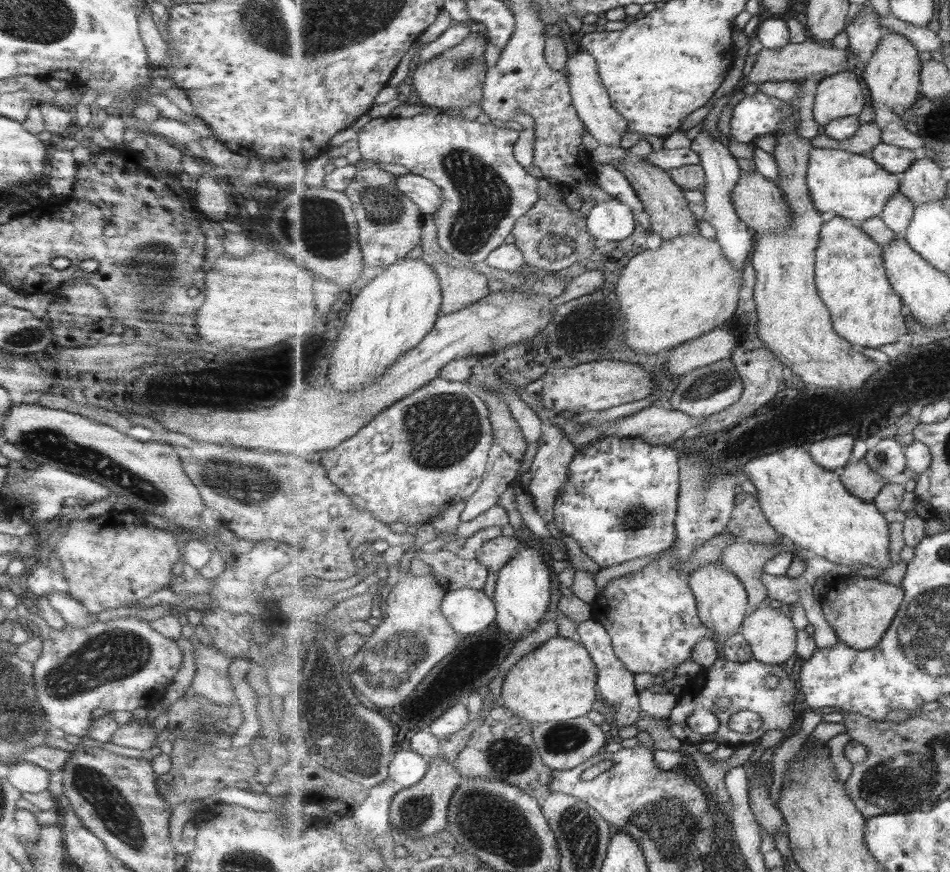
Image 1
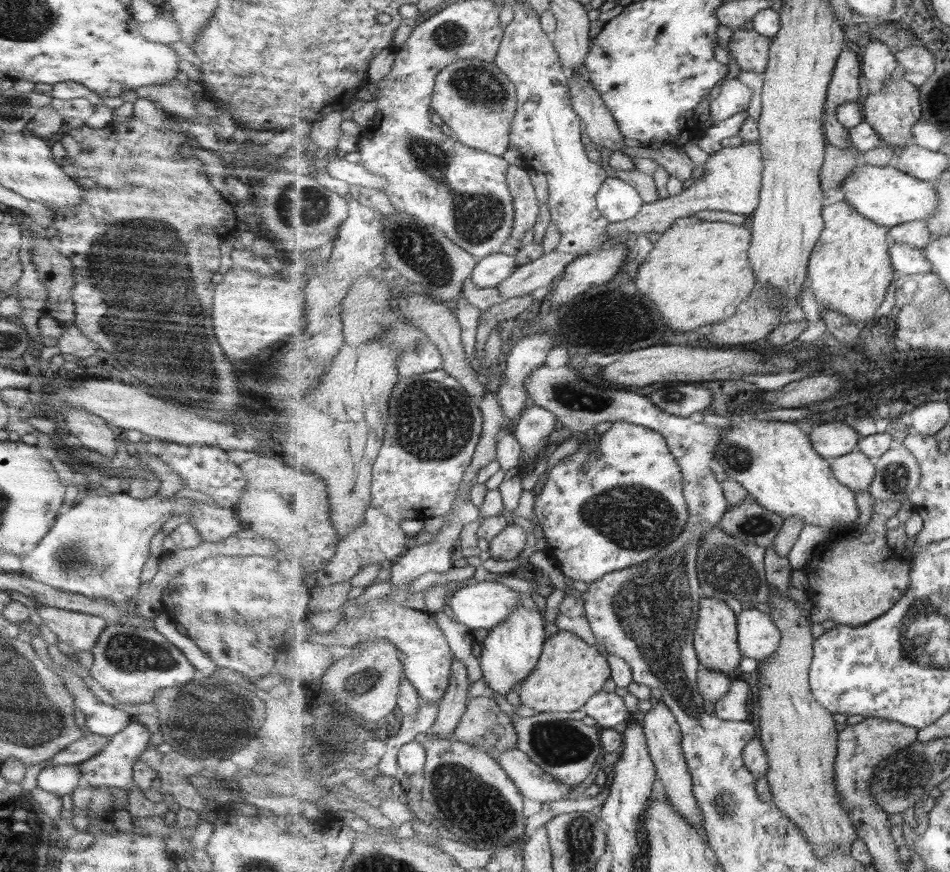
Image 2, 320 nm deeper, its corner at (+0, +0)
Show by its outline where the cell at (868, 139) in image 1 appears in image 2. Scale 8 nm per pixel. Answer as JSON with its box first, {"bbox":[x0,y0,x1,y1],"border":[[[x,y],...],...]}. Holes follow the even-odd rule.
{"bbox":[820,143,863,190],"border":[[[828,143],[824,166],[820,174],[823,188],[831,190],[831,188],[841,187],[857,167],[863,164],[863,158],[859,157],[859,154],[861,151],[856,146],[837,148]]]}

